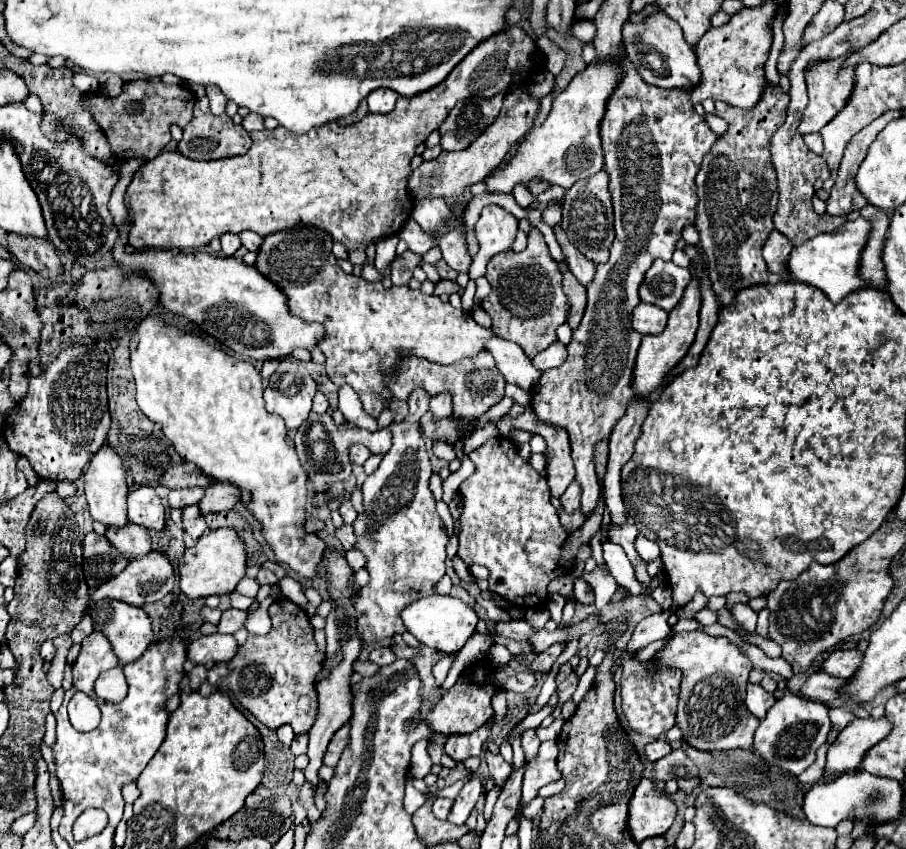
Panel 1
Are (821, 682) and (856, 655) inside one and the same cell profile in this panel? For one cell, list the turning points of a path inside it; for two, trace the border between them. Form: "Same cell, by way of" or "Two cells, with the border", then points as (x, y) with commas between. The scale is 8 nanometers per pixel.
Two cells, with the border (820, 670), (827, 672), (832, 676), (839, 676), (845, 679), (850, 679)

